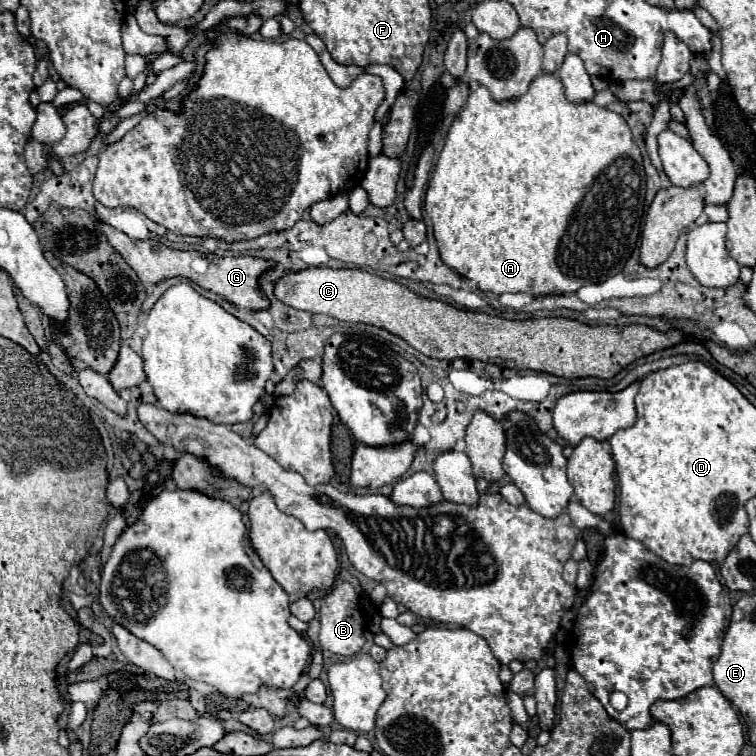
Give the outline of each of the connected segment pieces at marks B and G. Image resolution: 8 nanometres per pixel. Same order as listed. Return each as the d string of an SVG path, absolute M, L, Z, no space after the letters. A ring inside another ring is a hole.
M346 581L338 583L326 597L324 603L320 607L320 645L322 649L336 653L336 655L344 655L344 657L352 657L356 653L360 653L362 645L364 645L364 617L362 617L362 609L360 609L360 601L358 601L358 593L354 591L354 587Z
M98 221L94 225L100 233L104 233L108 237L108 243L122 255L124 261L138 273L140 281L148 287L154 285L158 281L173 277L186 277L188 281L200 285L202 289L214 291L218 295L222 295L224 299L228 299L230 303L248 309L248 311L258 311L258 309L266 309L270 305L270 301L266 299L266 295L262 293L262 289L258 287L258 275L266 269L270 269L274 263L272 261L264 261L264 259L256 259L256 257L218 257L212 253L198 253L198 251L176 251L166 247L164 243L160 243L158 239L144 239L144 241L134 241L128 235L124 235L122 231L110 227L104 221Z

